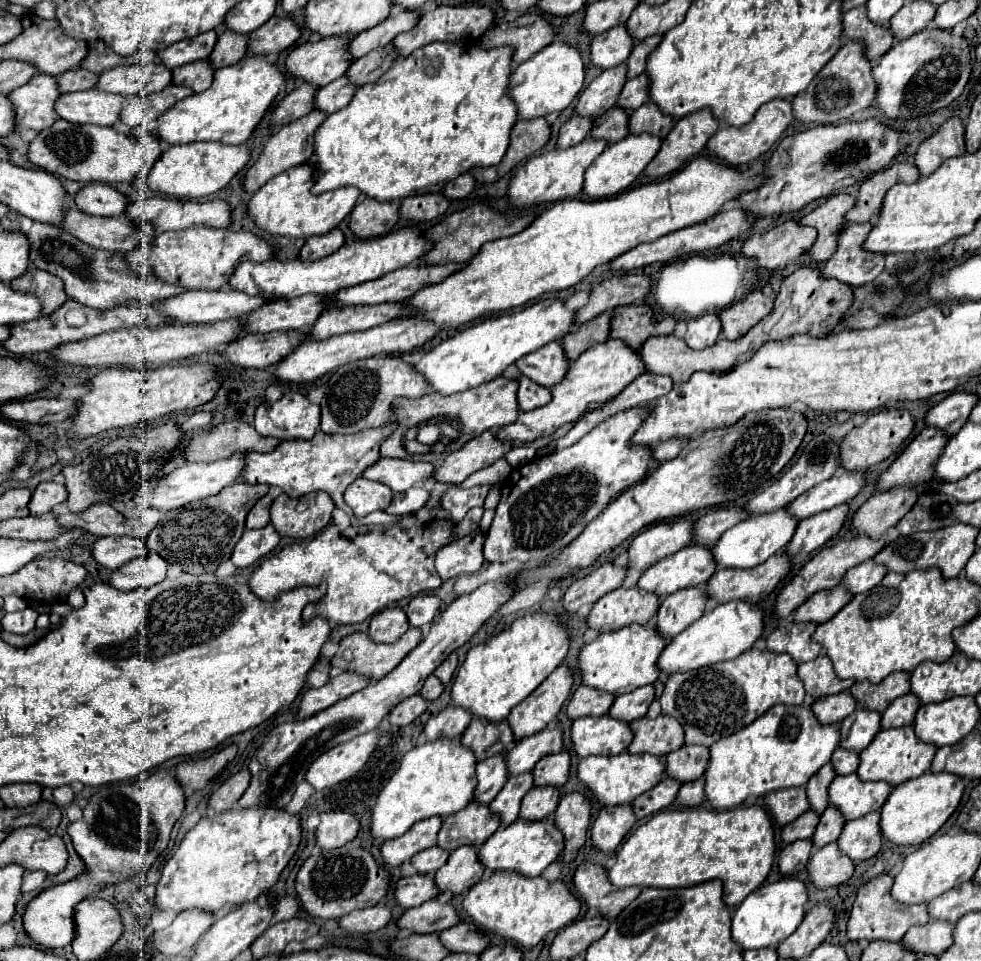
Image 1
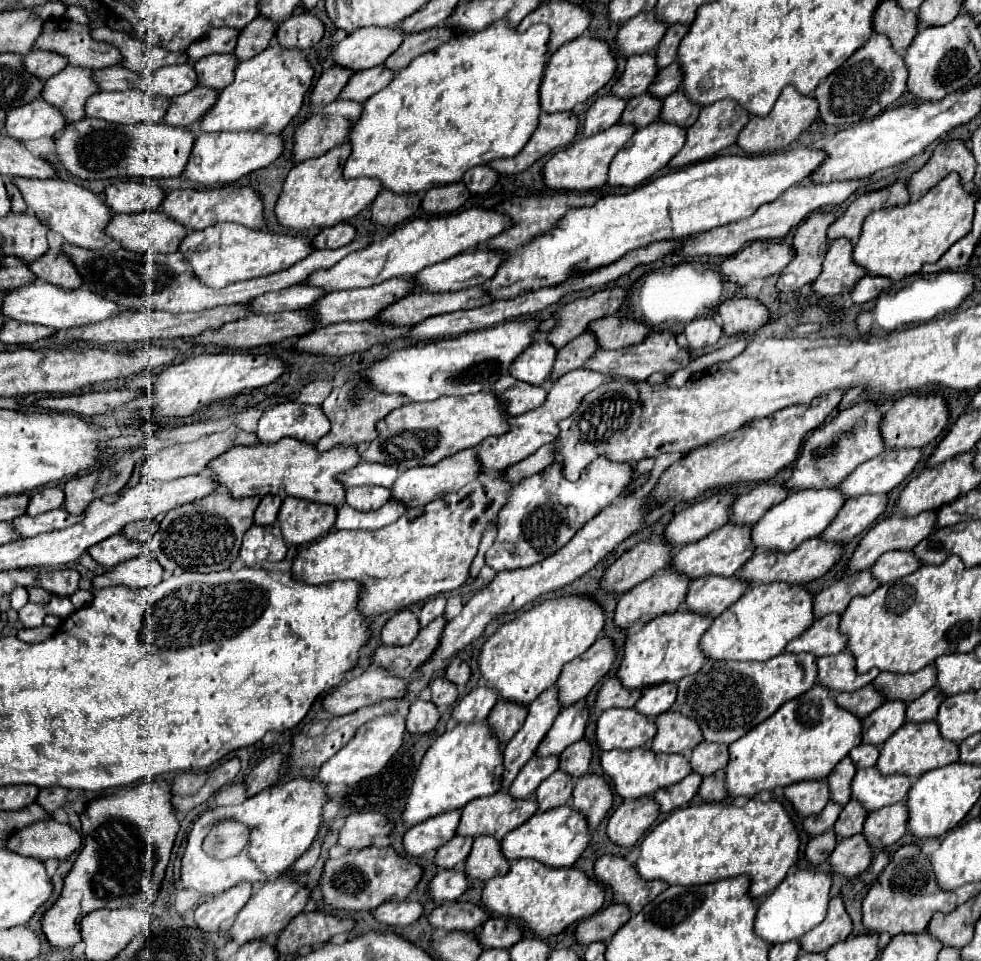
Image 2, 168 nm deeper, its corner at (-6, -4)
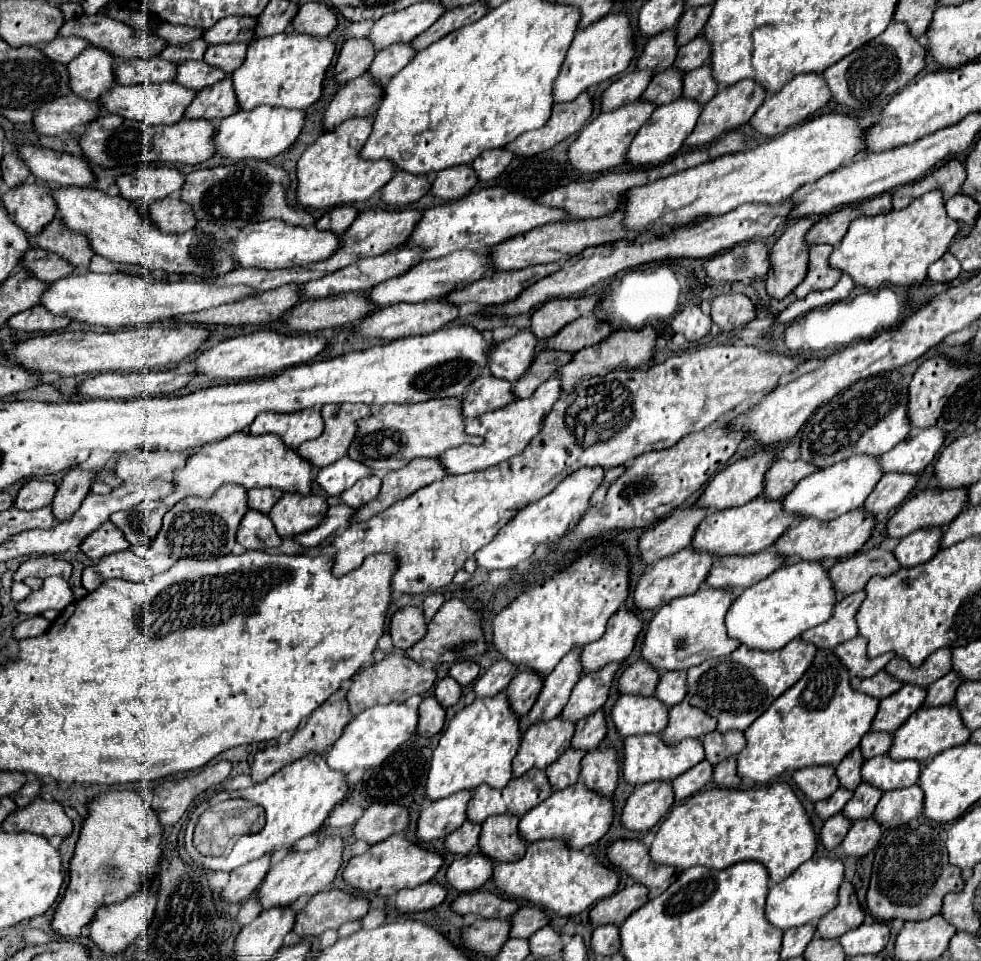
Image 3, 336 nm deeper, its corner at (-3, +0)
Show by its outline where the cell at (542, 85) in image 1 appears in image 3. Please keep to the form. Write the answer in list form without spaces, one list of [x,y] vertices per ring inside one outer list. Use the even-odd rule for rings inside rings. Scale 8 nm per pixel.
[[[607,14],[599,22],[577,32],[555,82],[555,102],[575,100],[583,90],[625,72],[635,58],[635,34],[625,14]]]

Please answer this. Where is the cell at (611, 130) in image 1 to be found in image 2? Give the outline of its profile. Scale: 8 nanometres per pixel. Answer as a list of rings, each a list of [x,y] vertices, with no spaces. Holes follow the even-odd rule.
[[[642,94],[628,100],[618,122],[644,128],[658,118],[658,112],[660,112],[660,100],[654,100],[650,94]]]

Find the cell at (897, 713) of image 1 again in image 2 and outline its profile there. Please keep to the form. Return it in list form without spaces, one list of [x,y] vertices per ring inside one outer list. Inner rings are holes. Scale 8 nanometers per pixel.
[[[930,688],[926,694],[916,698],[906,706],[906,722],[930,722],[936,716],[938,704],[944,700],[936,688]]]

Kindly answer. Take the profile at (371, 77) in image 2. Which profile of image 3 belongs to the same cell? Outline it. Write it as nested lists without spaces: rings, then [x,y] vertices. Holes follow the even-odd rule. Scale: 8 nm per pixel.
[[[391,44],[389,48],[379,50],[369,72],[371,76],[375,76],[377,82],[387,82],[399,70],[403,70],[403,66],[407,66],[415,54],[417,50],[411,44]]]

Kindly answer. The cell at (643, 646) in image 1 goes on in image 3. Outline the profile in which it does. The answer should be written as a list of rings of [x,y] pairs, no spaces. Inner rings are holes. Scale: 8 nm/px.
[[[699,588],[695,594],[675,598],[661,606],[649,622],[641,658],[651,662],[657,670],[687,670],[699,666],[709,658],[727,656],[739,648],[739,640],[727,636],[725,614],[735,600],[733,590],[723,588]]]

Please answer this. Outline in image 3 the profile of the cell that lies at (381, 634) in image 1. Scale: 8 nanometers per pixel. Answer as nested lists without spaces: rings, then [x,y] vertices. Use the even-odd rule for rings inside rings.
[[[407,606],[395,612],[393,620],[391,620],[391,638],[393,638],[393,646],[407,650],[413,644],[417,644],[425,632],[427,632],[427,622],[423,616],[423,608],[417,606]]]

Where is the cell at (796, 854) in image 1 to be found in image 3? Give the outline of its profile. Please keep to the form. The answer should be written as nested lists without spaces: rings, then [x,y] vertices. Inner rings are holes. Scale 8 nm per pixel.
[[[835,814],[833,818],[829,818],[821,830],[821,842],[827,850],[833,850],[835,846],[839,846],[845,838],[845,834],[851,828],[851,820],[845,814]]]

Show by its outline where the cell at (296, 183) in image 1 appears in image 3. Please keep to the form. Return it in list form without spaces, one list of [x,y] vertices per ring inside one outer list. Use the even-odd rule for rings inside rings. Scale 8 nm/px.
[[[375,116],[349,118],[339,128],[325,132],[311,144],[301,160],[297,162],[297,200],[305,208],[333,208],[353,202],[369,200],[377,190],[381,190],[397,172],[391,160],[365,160],[361,158],[361,148],[371,134]]]

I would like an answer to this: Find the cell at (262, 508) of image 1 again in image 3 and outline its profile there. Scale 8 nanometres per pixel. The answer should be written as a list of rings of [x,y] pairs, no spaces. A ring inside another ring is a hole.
[[[255,488],[255,490],[249,490],[247,492],[247,504],[253,510],[259,510],[259,512],[269,514],[269,510],[281,498],[281,494],[283,492],[277,490],[277,488]]]

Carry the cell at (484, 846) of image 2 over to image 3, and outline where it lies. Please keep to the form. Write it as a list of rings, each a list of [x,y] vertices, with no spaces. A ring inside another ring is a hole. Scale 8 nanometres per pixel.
[[[489,816],[483,822],[479,852],[493,858],[495,862],[515,862],[519,860],[527,844],[519,836],[519,816]]]

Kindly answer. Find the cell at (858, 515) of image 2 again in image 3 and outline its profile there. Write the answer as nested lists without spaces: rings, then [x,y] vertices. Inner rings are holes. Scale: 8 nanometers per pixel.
[[[887,472],[883,480],[875,486],[875,492],[865,500],[863,508],[867,508],[873,514],[887,514],[889,510],[897,508],[917,486],[919,474],[907,474],[907,472]]]

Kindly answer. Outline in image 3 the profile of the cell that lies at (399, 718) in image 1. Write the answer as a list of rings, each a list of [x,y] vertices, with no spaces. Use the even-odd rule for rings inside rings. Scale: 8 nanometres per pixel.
[[[427,698],[421,702],[419,706],[419,726],[417,732],[421,736],[435,736],[441,732],[445,724],[445,708],[435,700],[435,698]]]

